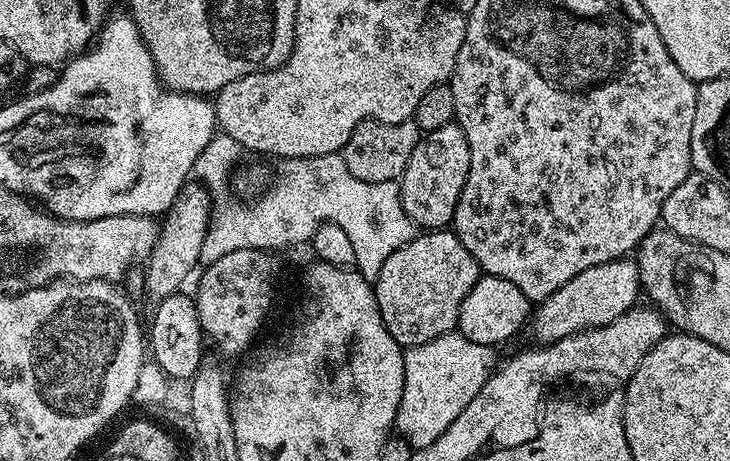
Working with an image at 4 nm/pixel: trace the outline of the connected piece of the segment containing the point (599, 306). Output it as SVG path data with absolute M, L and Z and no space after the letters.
M635 259L611 260L590 270L582 270L566 286L554 290L545 300L535 305L530 316L530 329L537 345L553 344L586 328L606 328L615 325L622 314L626 314L637 303L636 295L642 292L640 271Z

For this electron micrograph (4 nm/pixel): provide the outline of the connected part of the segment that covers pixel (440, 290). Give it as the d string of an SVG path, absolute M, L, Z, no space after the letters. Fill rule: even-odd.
M428 230L390 254L374 281L374 303L382 314L384 331L401 349L453 331L466 294L482 273L478 262L452 230Z

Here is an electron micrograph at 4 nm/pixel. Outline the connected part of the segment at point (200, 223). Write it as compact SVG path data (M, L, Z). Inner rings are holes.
M189 182L178 194L162 220L156 247L146 261L148 273L144 276L144 288L152 302L165 300L170 294L181 291L184 279L197 271L202 254L202 242L208 233L208 221L212 219L209 191L200 182Z

